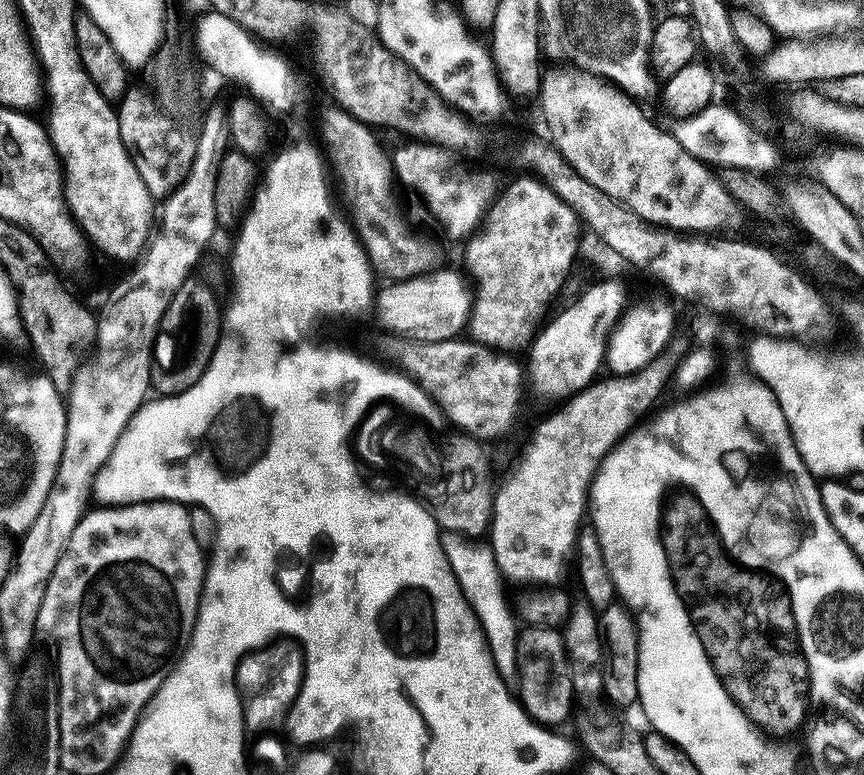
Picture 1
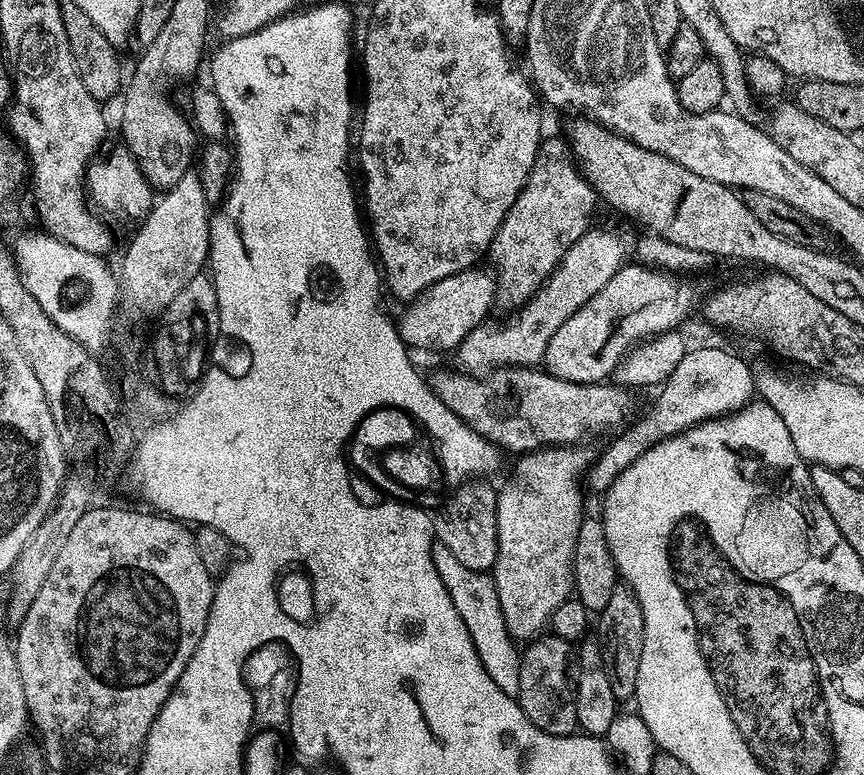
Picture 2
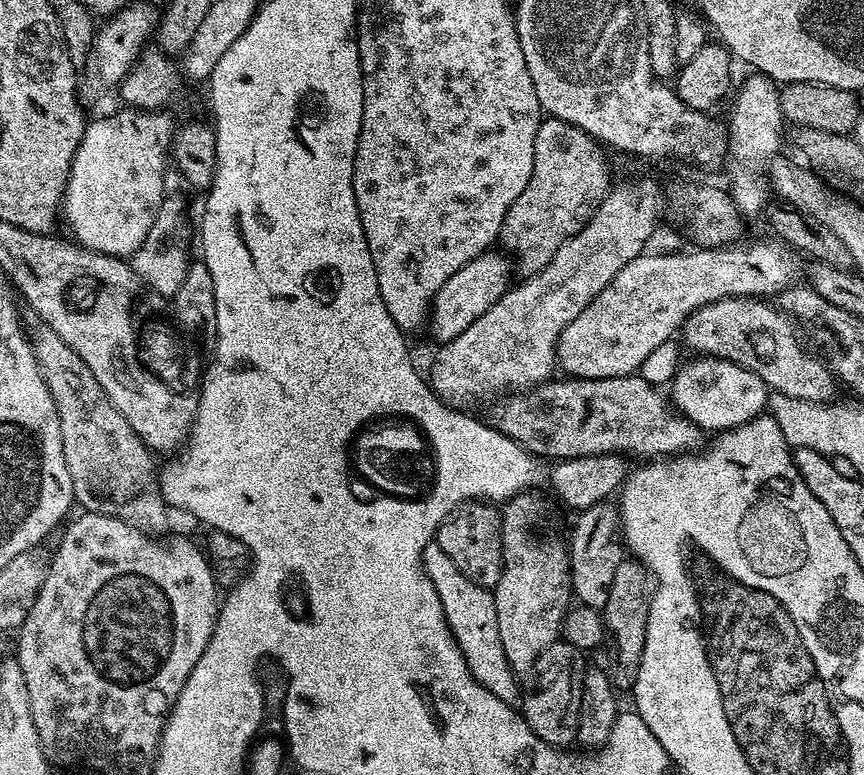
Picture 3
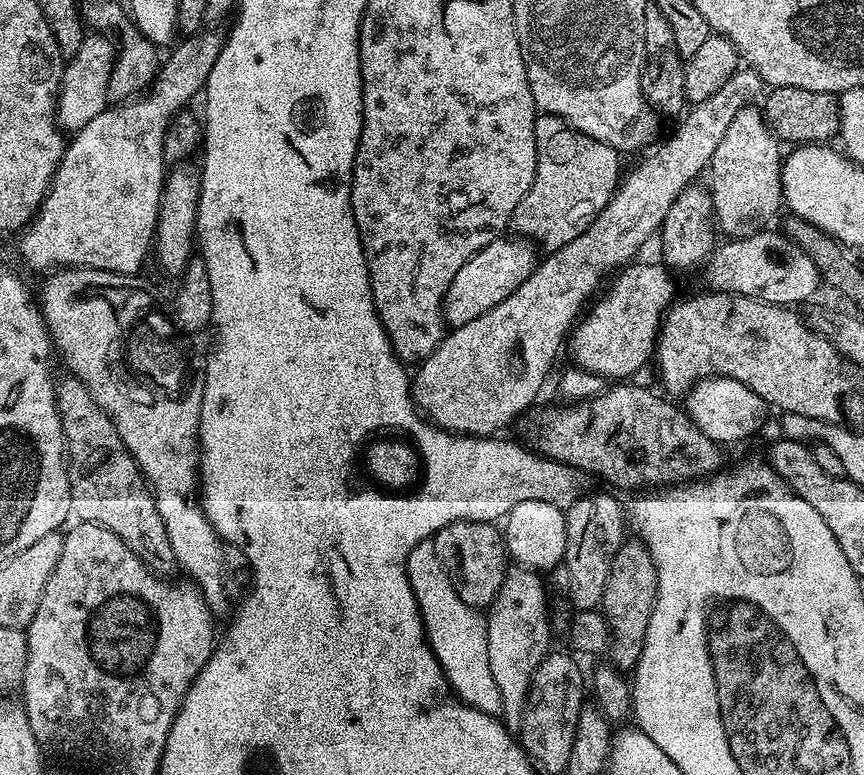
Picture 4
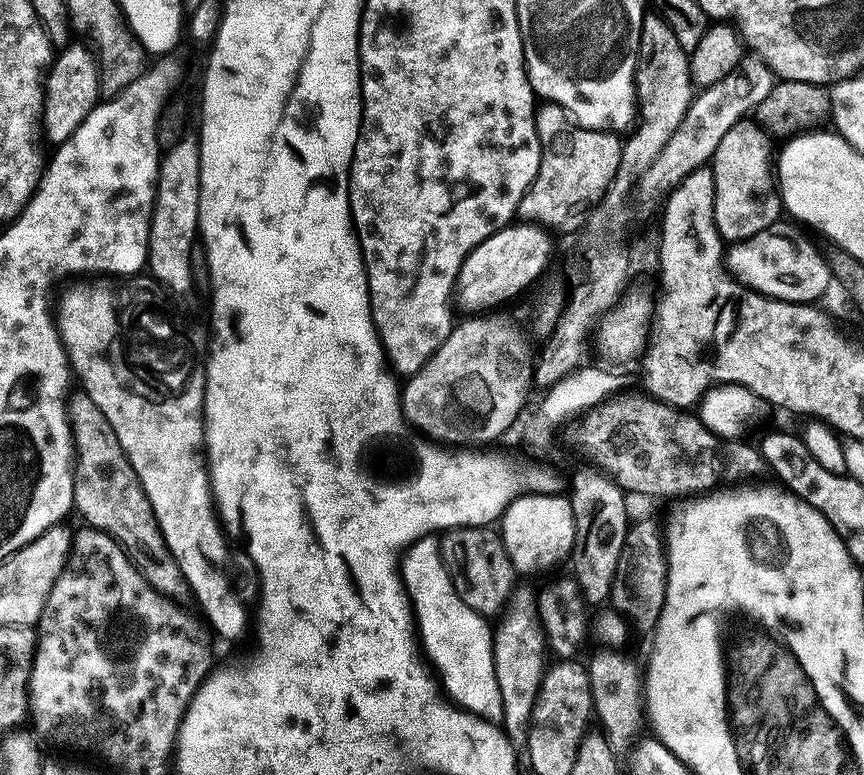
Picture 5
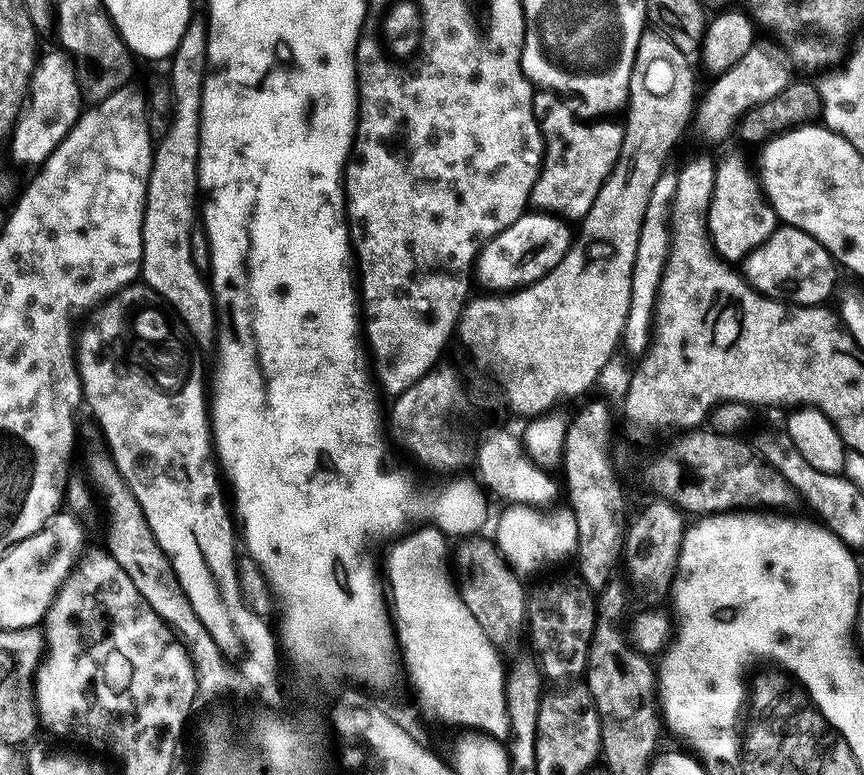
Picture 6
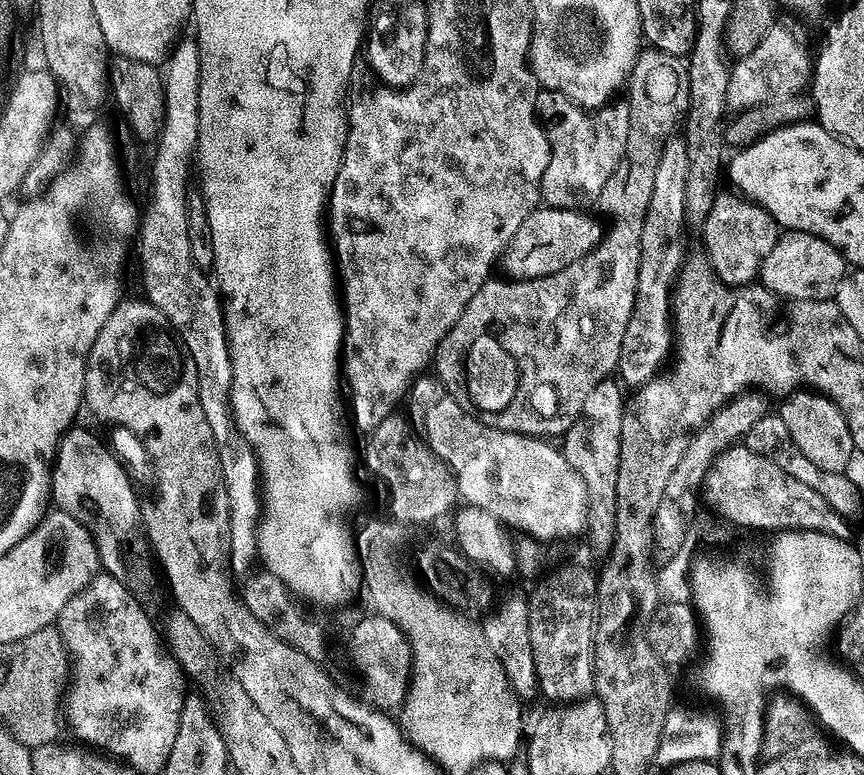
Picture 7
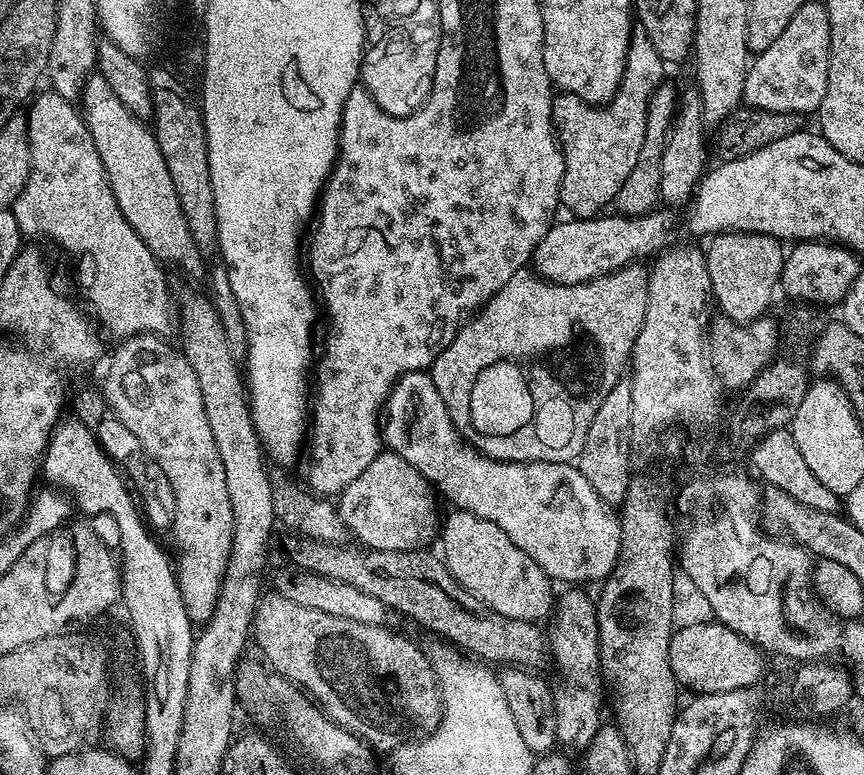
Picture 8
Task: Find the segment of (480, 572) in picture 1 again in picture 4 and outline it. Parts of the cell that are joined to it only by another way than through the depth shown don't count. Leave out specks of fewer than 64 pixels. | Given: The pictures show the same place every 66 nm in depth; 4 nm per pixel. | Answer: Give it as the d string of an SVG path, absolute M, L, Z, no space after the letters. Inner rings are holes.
M423 540L409 554L408 581L415 591L416 603L420 605L429 643L448 677L451 691L465 704L482 712L499 713L502 693L490 666L485 617L460 596L453 577L440 563L440 556L436 553L436 545L432 540Z

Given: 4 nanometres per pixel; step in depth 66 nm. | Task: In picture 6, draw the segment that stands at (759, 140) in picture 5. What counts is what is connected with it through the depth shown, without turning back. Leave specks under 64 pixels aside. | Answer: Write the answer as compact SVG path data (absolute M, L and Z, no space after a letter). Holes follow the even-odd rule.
M718 160L716 165L715 188L708 211L708 232L721 259L738 262L773 233L778 227L778 217L753 171L751 174L744 165L729 164L726 160Z

